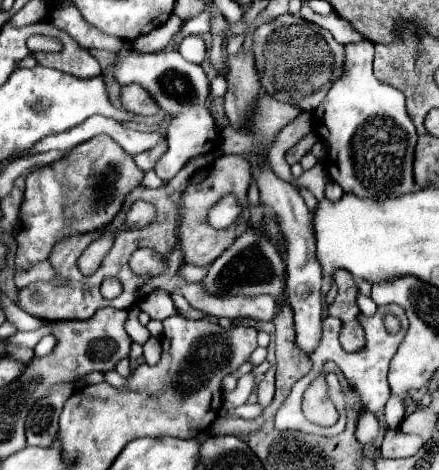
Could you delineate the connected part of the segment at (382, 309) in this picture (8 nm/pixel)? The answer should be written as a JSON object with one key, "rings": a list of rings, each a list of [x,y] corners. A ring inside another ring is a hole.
{"rings":[[[387,304],[387,306],[379,306],[377,312],[373,316],[363,316],[359,314],[359,322],[367,334],[367,344],[363,350],[359,352],[345,352],[341,350],[341,344],[339,344],[339,328],[341,328],[341,320],[339,318],[333,318],[333,316],[327,316],[323,320],[323,334],[321,334],[321,342],[319,346],[315,348],[315,352],[309,356],[311,362],[313,362],[313,368],[321,368],[321,364],[325,362],[335,362],[341,372],[345,374],[345,378],[349,380],[349,384],[355,388],[355,392],[359,392],[359,398],[361,398],[361,404],[363,404],[363,410],[367,412],[373,412],[375,416],[383,416],[385,412],[385,404],[389,400],[389,384],[387,384],[387,370],[389,370],[389,362],[393,358],[393,354],[397,352],[405,332],[407,332],[407,316],[405,316],[405,310],[397,304]],[[391,312],[395,314],[399,320],[401,320],[401,330],[397,334],[389,334],[383,326],[383,316]]]}

